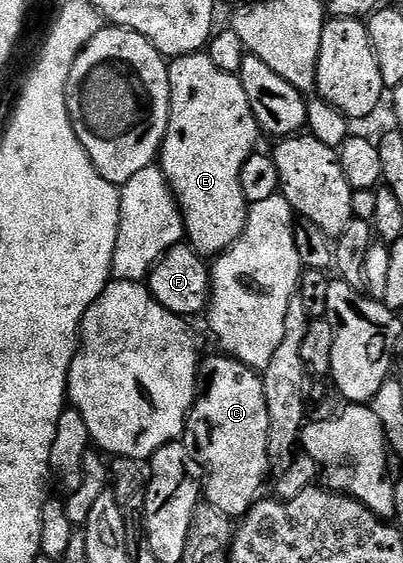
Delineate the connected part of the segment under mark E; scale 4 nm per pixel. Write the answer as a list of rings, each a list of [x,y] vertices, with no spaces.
[[[209,54],[176,56],[168,67],[170,117],[160,167],[178,197],[190,247],[203,258],[217,258],[233,246],[246,225],[248,205],[240,190],[240,170],[259,147],[260,129],[237,75],[220,70]]]

